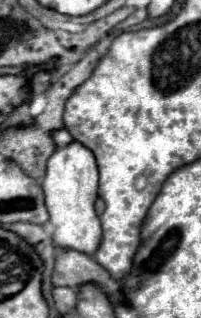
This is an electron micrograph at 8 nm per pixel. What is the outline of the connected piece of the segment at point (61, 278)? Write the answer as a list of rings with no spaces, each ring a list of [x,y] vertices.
[[[56,248],[52,284],[74,288],[78,286],[78,282],[82,282],[82,278],[98,278],[106,294],[114,294],[114,286],[118,286],[118,282],[110,278],[110,274],[98,270],[98,264],[88,254],[72,248]]]

